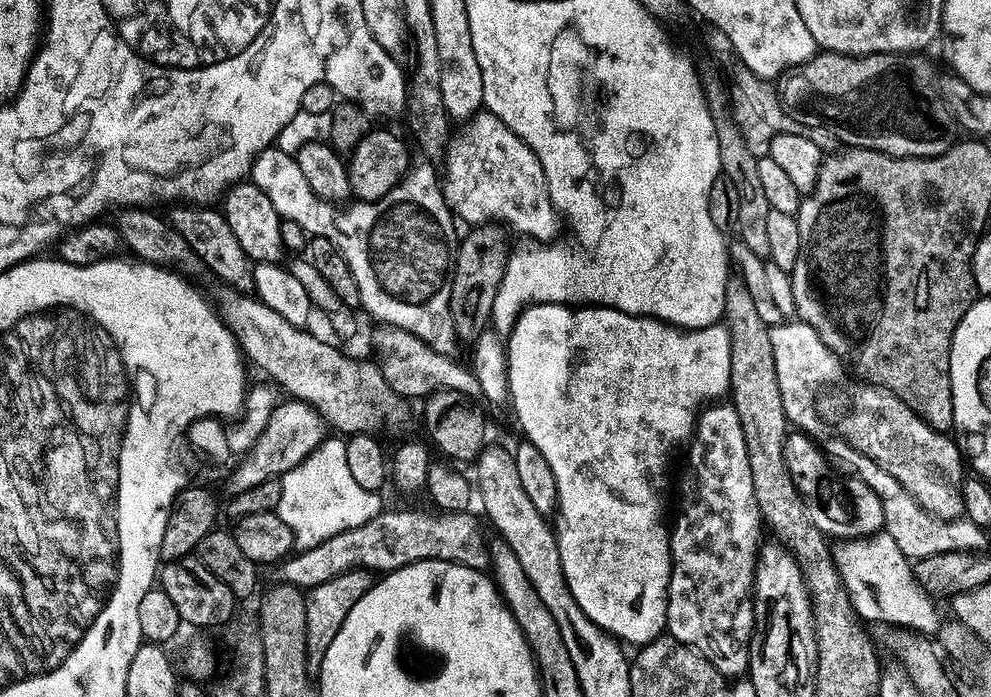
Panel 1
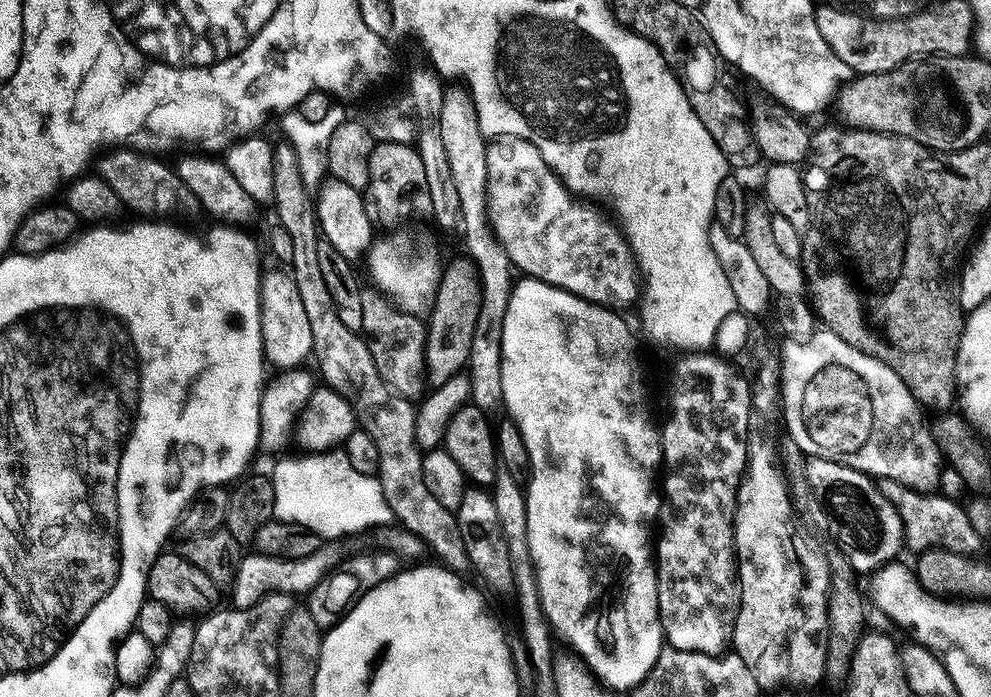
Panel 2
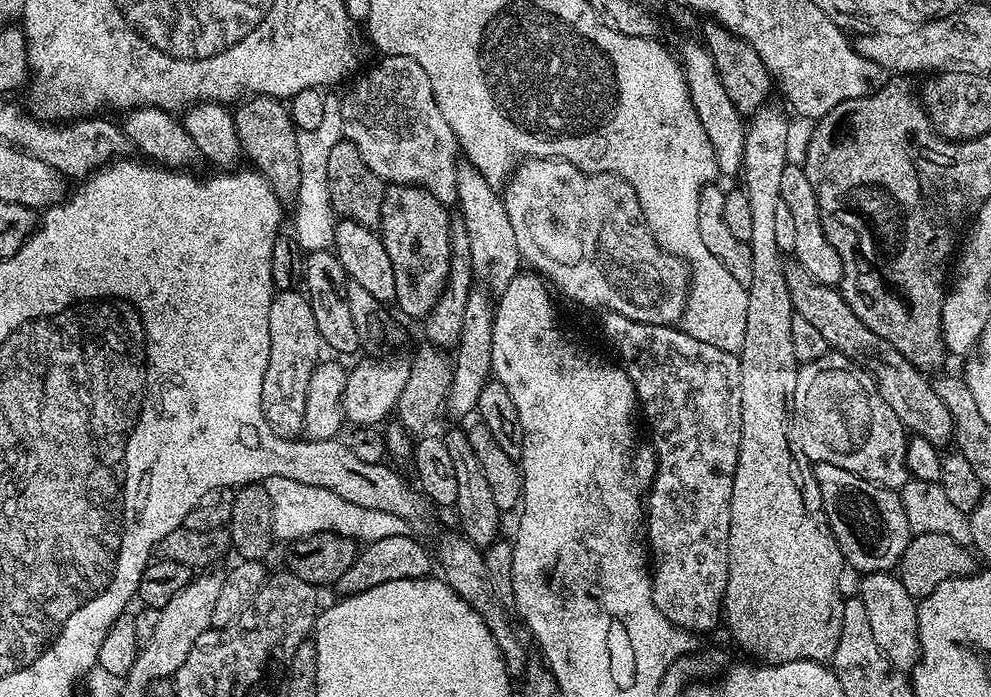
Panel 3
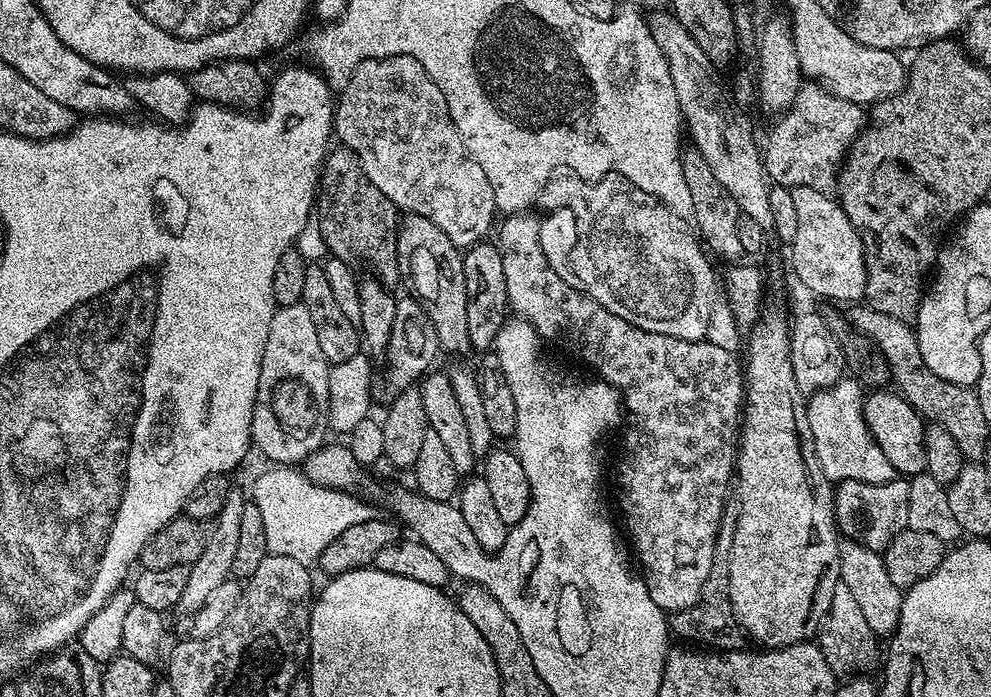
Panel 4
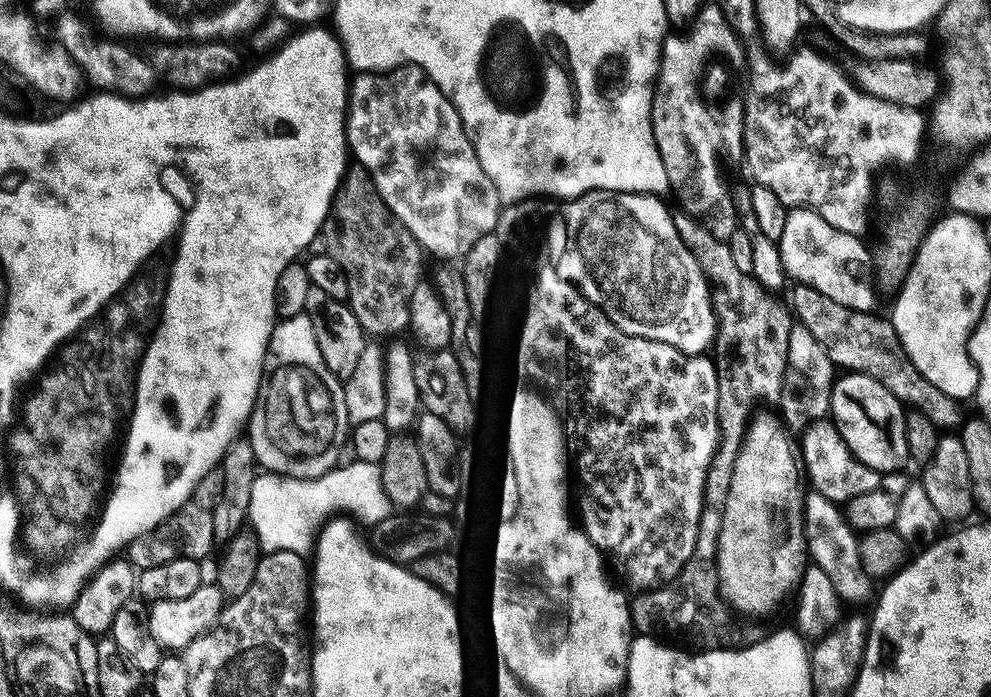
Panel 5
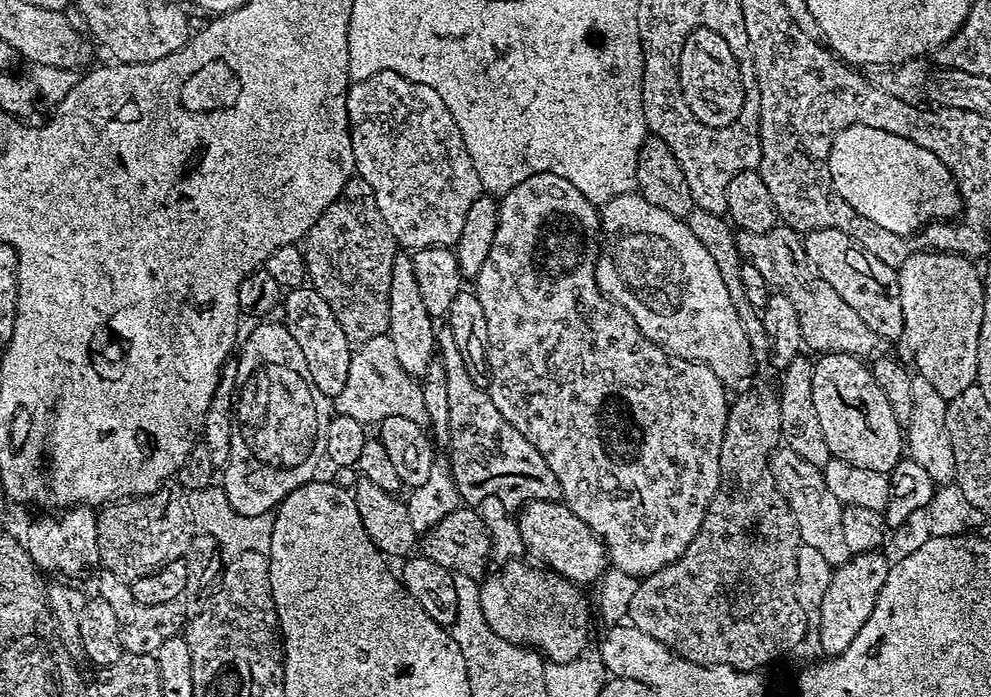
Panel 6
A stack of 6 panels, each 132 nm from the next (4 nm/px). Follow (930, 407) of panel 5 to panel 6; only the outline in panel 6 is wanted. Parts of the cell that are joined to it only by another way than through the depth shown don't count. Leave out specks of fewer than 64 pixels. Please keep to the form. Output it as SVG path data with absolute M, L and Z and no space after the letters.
M777 226L762 234L740 232L736 242L743 263L756 266L768 285L777 293L788 296L794 304L805 349L813 348L816 354L845 352L861 358L881 351L880 336L874 334L874 330L870 330L870 326L866 326L866 322L858 318L858 313L838 295L838 290L834 290L834 286L830 286L830 282L818 274L806 254L801 233L787 226Z

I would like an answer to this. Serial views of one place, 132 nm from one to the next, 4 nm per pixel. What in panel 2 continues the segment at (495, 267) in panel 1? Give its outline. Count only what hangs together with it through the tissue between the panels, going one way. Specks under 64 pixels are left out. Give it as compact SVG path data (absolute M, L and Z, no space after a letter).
M471 258L447 261L437 288L436 300L430 311L431 322L425 338L427 379L433 385L446 382L465 371L470 358L470 342L474 342L474 326L478 326L478 310L482 306L480 271Z

